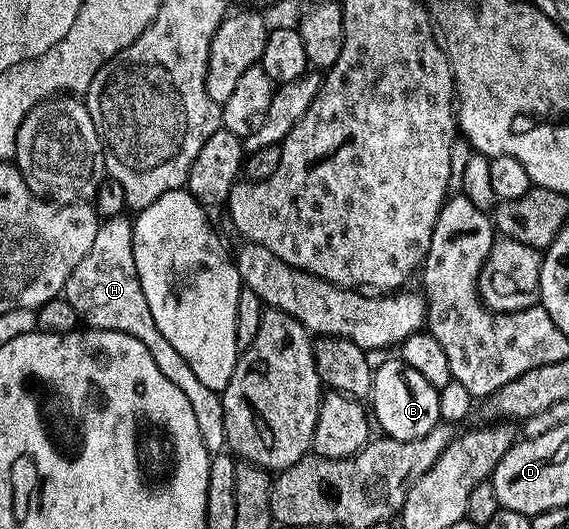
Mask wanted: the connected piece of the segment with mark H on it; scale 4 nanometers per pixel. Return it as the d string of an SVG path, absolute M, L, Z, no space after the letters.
M126 215L108 216L100 223L97 238L93 238L93 246L89 246L89 254L77 262L77 266L69 274L61 293L63 299L77 310L80 321L87 328L100 328L110 332L129 334L137 338L153 354L153 362L157 362L157 370L189 398L189 406L197 417L197 430L201 433L201 442L205 442L205 450L209 454L224 451L227 448L225 438L225 414L223 413L223 397L220 393L209 390L201 378L189 370L189 362L173 350L169 338L157 330L157 322L153 322L153 313L149 310L149 302L145 302L145 290L141 290L141 282L137 274L137 262L133 262L133 224Z

